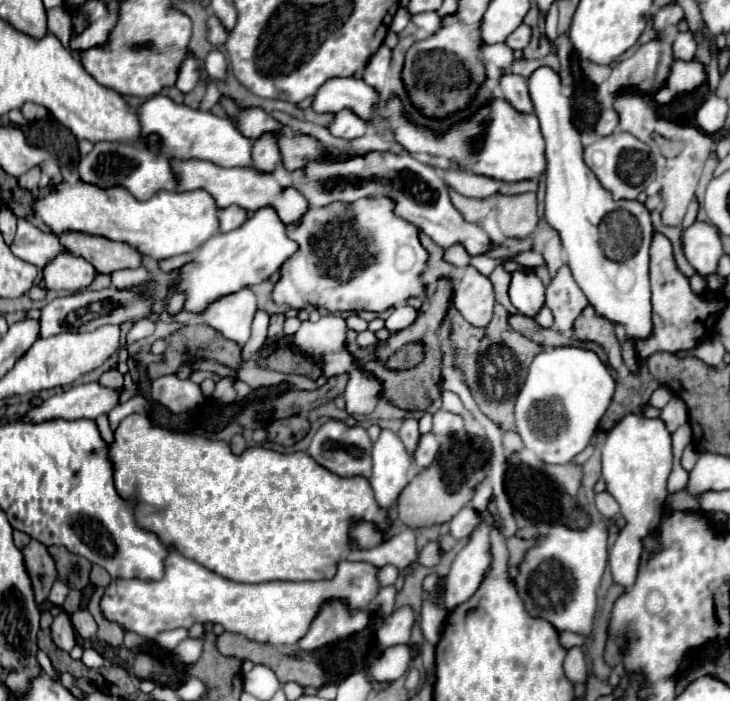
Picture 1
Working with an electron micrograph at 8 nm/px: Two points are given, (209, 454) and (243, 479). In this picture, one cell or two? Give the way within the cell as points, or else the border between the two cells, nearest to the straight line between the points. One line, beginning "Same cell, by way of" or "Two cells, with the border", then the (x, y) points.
Same cell, by way of (233, 484)

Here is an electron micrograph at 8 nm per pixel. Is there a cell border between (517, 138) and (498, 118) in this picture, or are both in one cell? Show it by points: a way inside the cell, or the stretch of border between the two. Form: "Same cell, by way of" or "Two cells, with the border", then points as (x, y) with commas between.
Same cell, by way of (513, 142)

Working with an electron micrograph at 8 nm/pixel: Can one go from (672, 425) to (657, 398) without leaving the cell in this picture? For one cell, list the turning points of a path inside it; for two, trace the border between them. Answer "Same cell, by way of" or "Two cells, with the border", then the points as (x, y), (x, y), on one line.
Two cells, with the border (661, 409), (663, 409), (675, 396)

